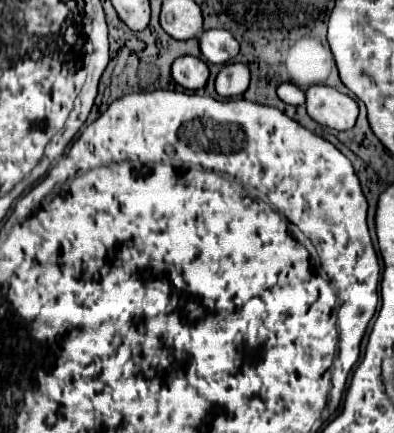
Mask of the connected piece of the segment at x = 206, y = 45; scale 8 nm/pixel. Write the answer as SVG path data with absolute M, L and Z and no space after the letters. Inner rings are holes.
M207 29L197 39L199 39L201 55L209 63L225 65L239 51L239 43L233 39L233 35L229 35L223 29Z

